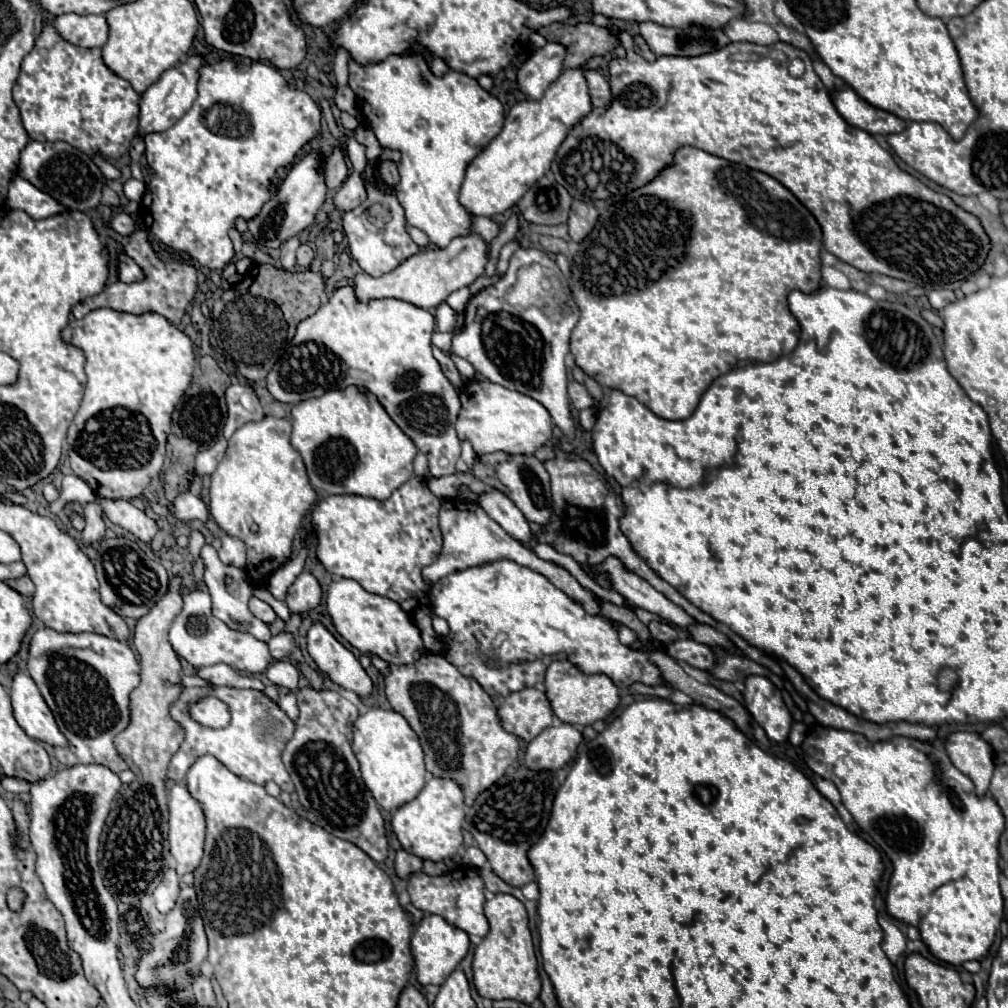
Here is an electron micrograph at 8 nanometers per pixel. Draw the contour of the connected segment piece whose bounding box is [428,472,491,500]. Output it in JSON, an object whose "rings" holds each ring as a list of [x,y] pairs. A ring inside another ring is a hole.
{"rings":[[[454,472],[450,476],[442,476],[442,478],[430,478],[428,480],[428,488],[430,492],[444,500],[444,498],[454,498],[460,494],[460,488],[466,486],[472,492],[488,492],[491,487],[484,482],[480,482],[478,478],[474,478],[470,472]]]}

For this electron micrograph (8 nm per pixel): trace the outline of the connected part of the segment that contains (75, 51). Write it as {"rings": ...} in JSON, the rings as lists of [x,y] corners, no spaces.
{"rings":[[[52,24],[42,30],[34,50],[22,62],[14,102],[32,140],[64,140],[86,154],[100,152],[106,158],[120,158],[130,148],[138,126],[140,94],[130,82],[104,66],[100,48],[80,48],[64,42]]]}

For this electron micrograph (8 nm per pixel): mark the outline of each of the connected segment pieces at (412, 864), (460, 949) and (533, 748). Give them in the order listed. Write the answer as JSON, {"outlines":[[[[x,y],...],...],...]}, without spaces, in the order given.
{"outlines":[[[[402,848],[396,852],[396,860],[394,860],[394,868],[396,868],[396,876],[398,878],[410,878],[410,874],[418,874],[422,872],[422,860],[404,852]]],[[[426,914],[422,918],[422,922],[416,926],[410,946],[412,946],[412,956],[414,956],[414,966],[416,966],[418,982],[422,986],[430,986],[430,984],[442,986],[442,982],[456,970],[460,960],[466,956],[470,942],[468,942],[468,934],[462,932],[460,928],[450,926],[440,916]]],[[[550,726],[540,732],[526,748],[524,764],[530,770],[558,770],[564,768],[574,756],[582,742],[582,734],[570,726]]]]}

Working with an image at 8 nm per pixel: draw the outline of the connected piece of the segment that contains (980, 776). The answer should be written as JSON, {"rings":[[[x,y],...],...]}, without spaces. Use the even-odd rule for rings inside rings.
{"rings":[[[954,732],[946,740],[946,752],[954,766],[972,778],[976,794],[984,796],[994,772],[994,750],[974,732]]]}

